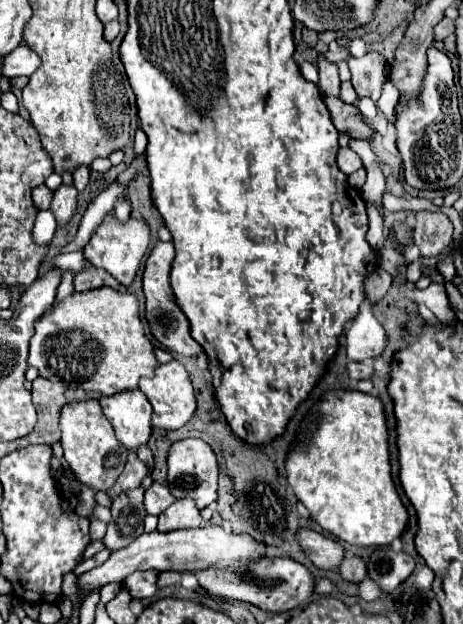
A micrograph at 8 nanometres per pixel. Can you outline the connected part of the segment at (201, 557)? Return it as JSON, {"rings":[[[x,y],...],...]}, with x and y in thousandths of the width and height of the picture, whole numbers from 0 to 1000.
{"rings":[[[445,841],[432,848],[389,848],[389,851],[371,851],[371,854],[346,854],[346,851],[311,854],[311,857],[294,861],[294,867],[285,867],[276,877],[242,883],[242,889],[229,902],[220,902],[168,925],[168,944],[177,950],[173,963],[181,963],[203,944],[216,944],[229,934],[255,934],[289,915],[315,915],[315,912],[428,915],[428,912],[449,912],[454,905],[467,905],[467,902],[484,905],[497,896],[549,899],[549,896],[566,893],[570,886],[575,886],[575,873],[549,867],[536,857],[488,854],[479,845],[467,845],[467,841]]]}

